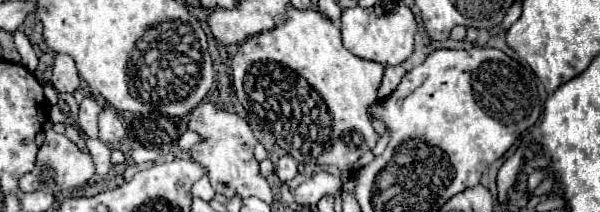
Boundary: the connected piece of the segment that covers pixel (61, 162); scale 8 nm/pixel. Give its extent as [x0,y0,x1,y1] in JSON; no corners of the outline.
[19,122,95,192]

